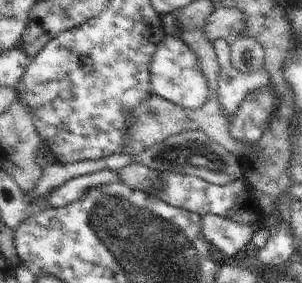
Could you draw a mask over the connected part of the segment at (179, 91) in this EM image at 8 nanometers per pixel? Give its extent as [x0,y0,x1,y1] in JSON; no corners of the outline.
[150,34,206,108]

